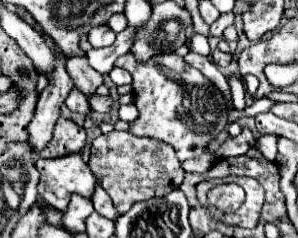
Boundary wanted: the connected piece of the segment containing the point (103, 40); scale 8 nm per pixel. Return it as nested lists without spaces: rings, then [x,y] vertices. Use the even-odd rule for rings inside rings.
[[[101,24],[97,28],[91,28],[87,32],[87,40],[91,42],[93,48],[103,48],[103,46],[111,46],[115,42],[115,32],[107,26],[107,24]]]

